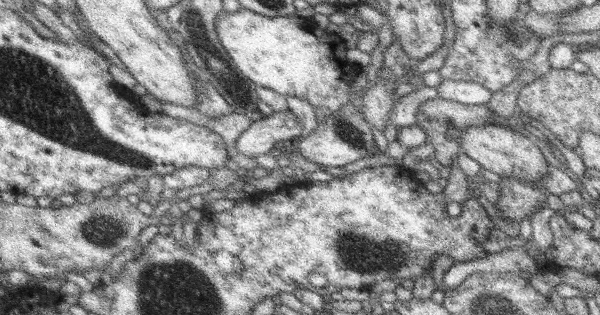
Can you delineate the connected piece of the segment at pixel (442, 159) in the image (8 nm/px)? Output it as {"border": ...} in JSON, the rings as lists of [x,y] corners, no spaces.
{"border":[[[442,98],[426,100],[416,107],[415,122],[426,134],[426,140],[433,147],[433,158],[437,163],[449,167],[449,161],[459,154],[456,138],[462,128],[466,126],[479,126],[492,122],[492,112],[486,104],[475,104],[473,106],[463,106],[462,104],[451,102]]]}

